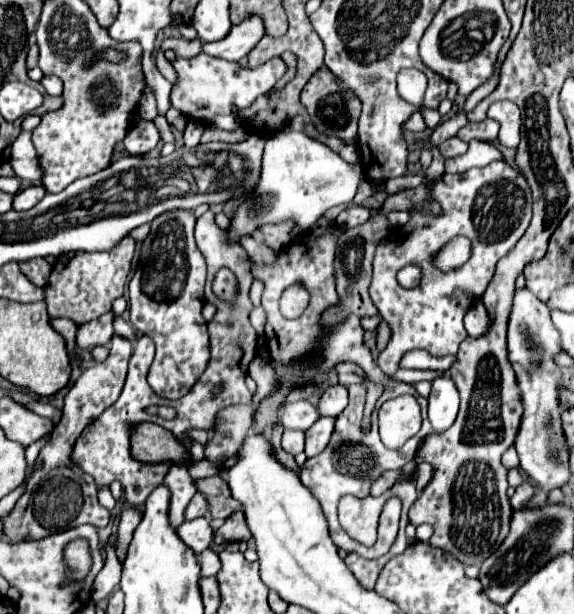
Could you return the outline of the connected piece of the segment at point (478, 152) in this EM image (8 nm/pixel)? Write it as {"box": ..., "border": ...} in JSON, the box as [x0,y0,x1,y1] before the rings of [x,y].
{"box":[445,141,503,173],"border":[[[471,141],[469,151],[465,155],[445,161],[445,171],[447,173],[461,173],[471,167],[483,167],[495,159],[503,159],[503,155],[497,147],[493,147],[491,143],[485,143],[485,141]]]}

